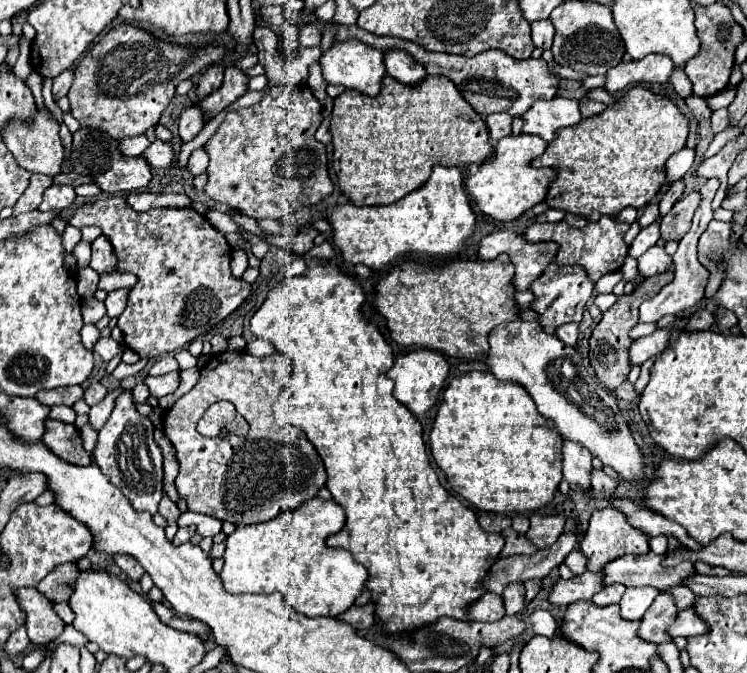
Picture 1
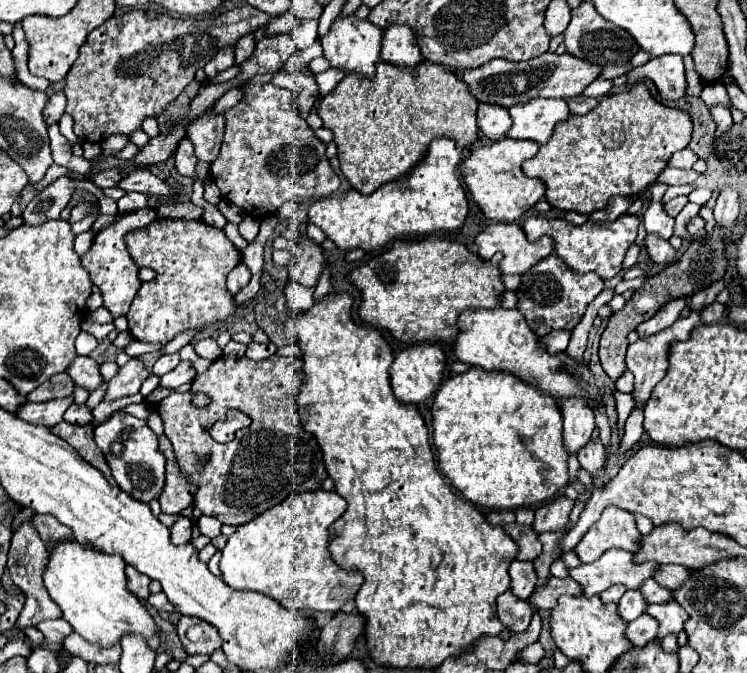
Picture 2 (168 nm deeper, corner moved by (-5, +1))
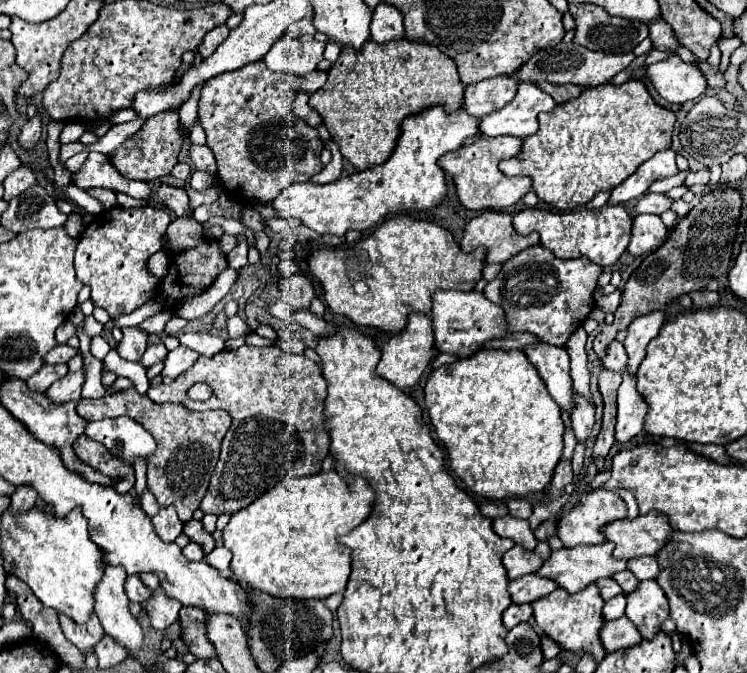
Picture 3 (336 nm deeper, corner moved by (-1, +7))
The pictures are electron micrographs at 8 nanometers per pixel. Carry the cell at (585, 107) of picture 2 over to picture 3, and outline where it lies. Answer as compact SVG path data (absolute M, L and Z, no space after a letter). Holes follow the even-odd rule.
M537 83L539 89L543 89L547 95L551 95L555 99L555 103L563 103L569 99L579 97L581 87L579 85L555 85L555 83Z

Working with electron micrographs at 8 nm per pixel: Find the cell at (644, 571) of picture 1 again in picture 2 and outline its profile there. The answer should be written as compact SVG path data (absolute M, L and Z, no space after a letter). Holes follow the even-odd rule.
M609 549L597 561L569 569L569 577L583 585L583 595L591 597L617 583L623 583L627 589L639 589L657 569L659 565L655 563L635 563L633 553Z

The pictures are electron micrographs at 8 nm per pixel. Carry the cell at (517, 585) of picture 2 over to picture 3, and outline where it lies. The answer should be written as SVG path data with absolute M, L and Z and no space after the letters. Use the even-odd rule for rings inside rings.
M515 545L513 549L509 549L503 555L503 565L505 565L511 581L517 577L523 577L527 573L535 573L541 567L541 563L543 563L541 557L537 557L533 551L527 551L519 545Z

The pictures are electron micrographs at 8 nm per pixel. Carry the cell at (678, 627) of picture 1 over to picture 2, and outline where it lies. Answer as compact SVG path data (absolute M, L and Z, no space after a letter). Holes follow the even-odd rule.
M669 601L667 605L649 605L647 613L659 621L659 633L657 633L659 639L669 633L681 633L683 623L689 617L687 611L677 601Z

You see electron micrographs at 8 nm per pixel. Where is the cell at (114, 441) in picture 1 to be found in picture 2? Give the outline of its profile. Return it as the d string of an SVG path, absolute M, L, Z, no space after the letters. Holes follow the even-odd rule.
M117 411L105 423L95 427L95 441L111 467L113 479L123 491L127 491L131 497L143 503L159 499L165 487L165 463L167 461L165 461L165 455L159 451L159 439L149 429L147 421L137 419L125 411Z

